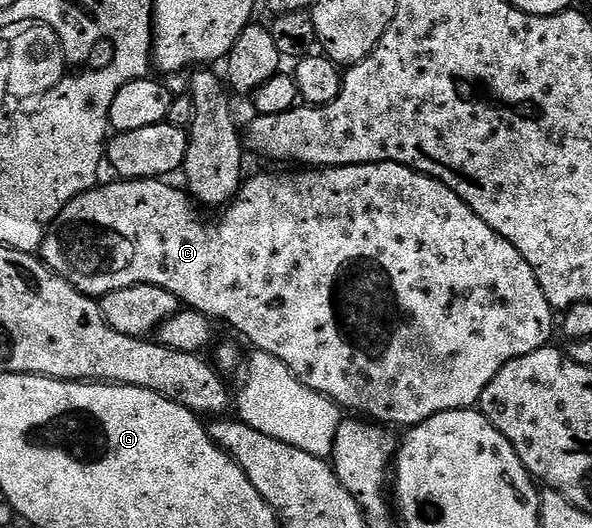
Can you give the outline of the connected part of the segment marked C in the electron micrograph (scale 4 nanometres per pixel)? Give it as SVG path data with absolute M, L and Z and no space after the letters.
M368 163L367 165L351 165L350 167L327 167L324 169L309 169L304 173L306 175L257 175L254 179L246 178L239 194L232 203L224 208L223 214L225 216L214 227L208 227L197 216L198 204L182 188L181 192L179 188L172 187L169 184L172 182L165 179L122 179L120 181L112 181L113 183L107 184L106 187L98 185L91 191L84 191L62 209L59 217L53 222L53 226L45 233L45 239L41 242L39 258L54 273L66 279L71 286L82 291L84 295L100 297L111 293L115 289L127 289L140 283L155 285L159 289L167 289L186 308L208 315L214 321L222 319L223 322L230 323L239 334L246 335L254 343L252 346L256 350L263 353L271 353L271 357L279 357L279 361L283 361L283 365L287 365L291 369L293 376L299 381L303 381L303 385L323 393L346 412L358 411L361 414L358 416L364 417L366 420L376 421L381 425L392 425L394 428L401 427L400 429L416 427L418 423L427 421L439 413L476 408L480 404L483 389L487 389L487 385L491 385L491 381L497 376L499 369L503 369L503 365L507 365L527 353L535 353L540 347L546 346L552 340L549 338L553 335L553 327L555 331L555 312L553 306L547 301L547 297L543 297L543 289L539 289L539 281L535 281L535 273L531 269L531 265L527 265L527 261L523 261L519 249L515 249L515 245L511 245L511 241L499 237L499 233L495 233L495 229L491 229L491 225L487 225L487 221L483 221L483 217L479 217L473 212L456 193L451 189L447 189L447 185L443 185L415 169L404 167L398 163Z

